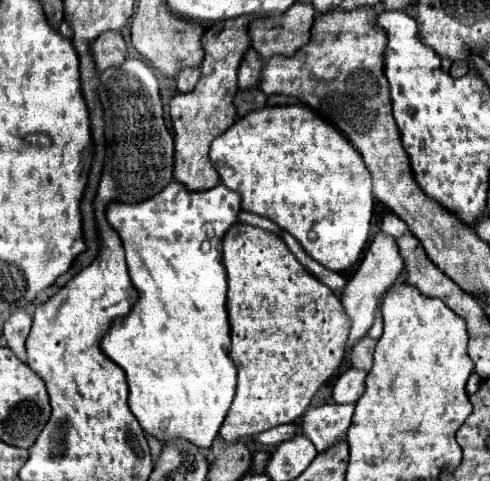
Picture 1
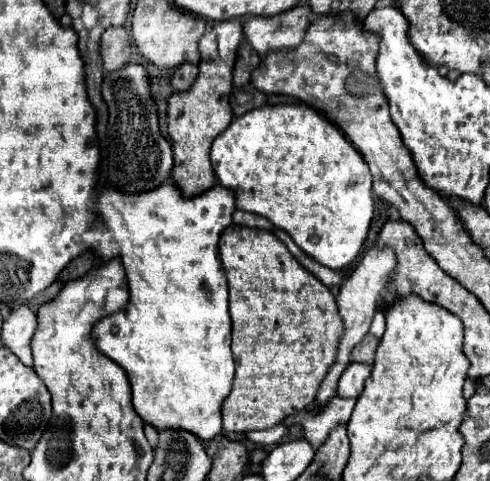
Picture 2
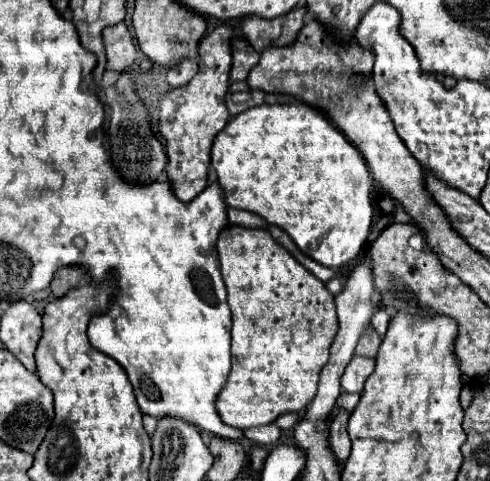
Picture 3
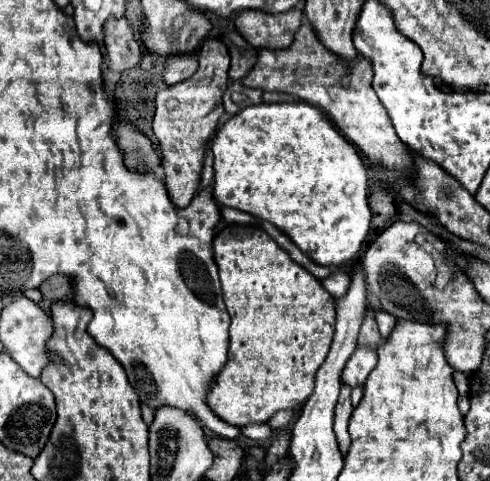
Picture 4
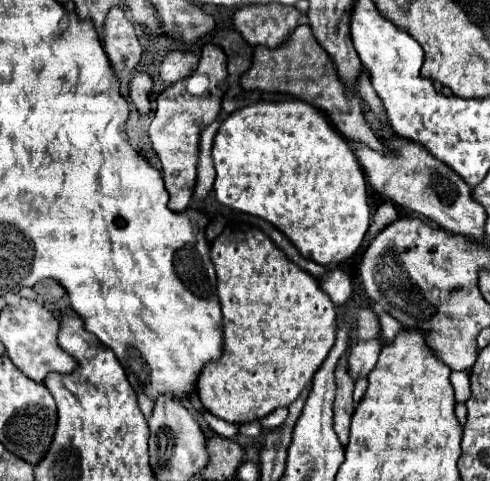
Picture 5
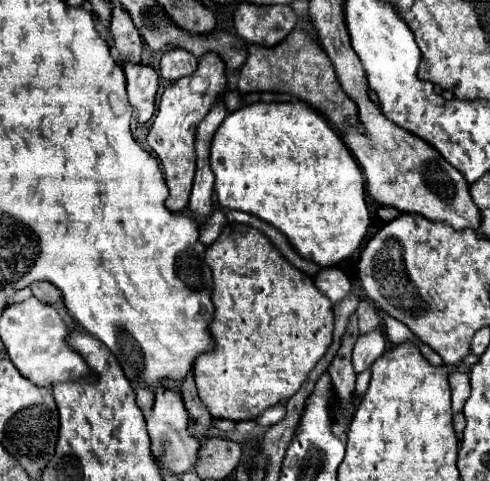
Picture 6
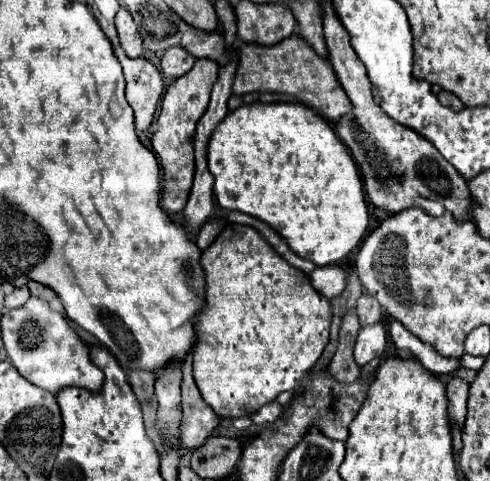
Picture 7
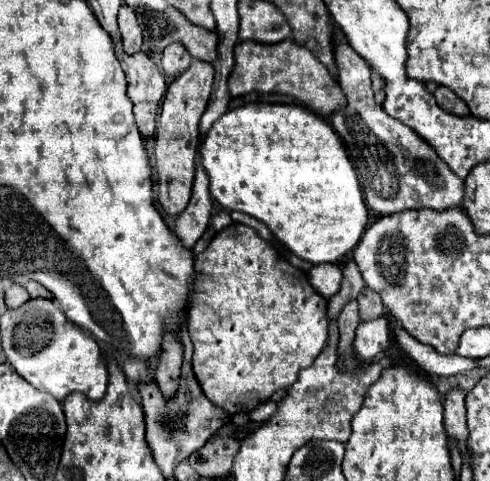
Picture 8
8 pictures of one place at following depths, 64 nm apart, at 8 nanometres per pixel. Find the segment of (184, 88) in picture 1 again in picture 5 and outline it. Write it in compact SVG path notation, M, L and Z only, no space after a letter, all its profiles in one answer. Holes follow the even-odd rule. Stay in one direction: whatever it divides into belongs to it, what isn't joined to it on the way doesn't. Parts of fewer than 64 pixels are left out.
M172 50L164 56L160 64L160 78L166 84L174 84L182 78L188 78L196 72L198 56L194 52L184 52L184 50Z

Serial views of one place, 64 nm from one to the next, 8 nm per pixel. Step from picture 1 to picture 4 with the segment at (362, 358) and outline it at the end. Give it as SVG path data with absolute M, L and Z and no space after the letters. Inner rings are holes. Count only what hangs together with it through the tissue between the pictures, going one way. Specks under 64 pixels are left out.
M368 310L364 316L364 324L360 328L358 334L358 344L360 346L370 346L370 348L378 348L378 344L382 342L382 336L378 332L378 324L374 320L374 314Z

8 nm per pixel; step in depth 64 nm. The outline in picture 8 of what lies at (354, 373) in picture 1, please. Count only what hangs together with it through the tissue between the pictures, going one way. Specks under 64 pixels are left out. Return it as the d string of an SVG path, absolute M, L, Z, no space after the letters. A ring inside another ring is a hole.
M380 316L374 320L364 320L356 328L354 350L364 362L378 356L390 344L390 322Z

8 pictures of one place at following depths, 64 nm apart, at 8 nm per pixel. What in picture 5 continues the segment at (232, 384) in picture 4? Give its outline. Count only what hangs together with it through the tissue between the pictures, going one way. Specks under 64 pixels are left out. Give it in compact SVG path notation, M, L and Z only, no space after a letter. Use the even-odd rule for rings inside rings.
M230 222L210 246L210 260L216 268L218 298L222 308L224 348L222 356L208 362L198 376L198 398L204 408L232 424L244 424L268 416L280 406L292 404L312 382L316 370L326 360L336 338L336 308L316 278L292 264L282 250L256 226Z

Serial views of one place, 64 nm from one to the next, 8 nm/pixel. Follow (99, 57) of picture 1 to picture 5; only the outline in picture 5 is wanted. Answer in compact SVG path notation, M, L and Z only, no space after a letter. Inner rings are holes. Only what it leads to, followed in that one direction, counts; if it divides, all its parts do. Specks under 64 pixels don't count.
M112 8L104 22L106 28L106 40L104 50L118 74L132 72L142 56L142 48L136 36L136 30L132 22L128 20L128 14L124 8Z

